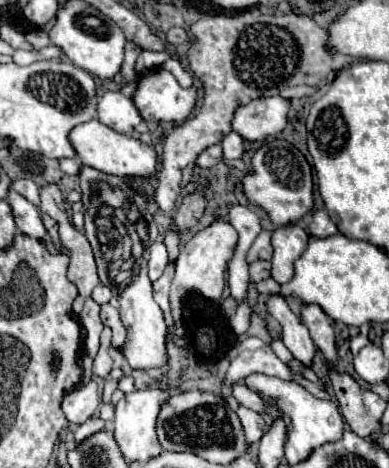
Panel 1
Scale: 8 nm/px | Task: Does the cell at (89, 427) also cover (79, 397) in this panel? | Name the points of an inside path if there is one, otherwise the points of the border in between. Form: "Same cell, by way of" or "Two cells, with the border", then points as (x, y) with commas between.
Two cells, with the border (75, 427), (77, 425), (84, 424), (86, 420), (89, 420), (91, 417), (96, 416)

